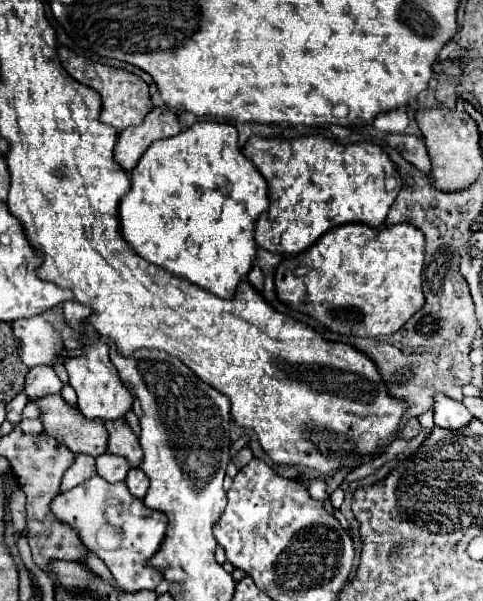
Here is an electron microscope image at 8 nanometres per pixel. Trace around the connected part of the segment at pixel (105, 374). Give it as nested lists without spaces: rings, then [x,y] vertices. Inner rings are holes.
[[[85,326],[91,340],[93,340],[93,346],[87,338],[79,336],[79,340],[83,342],[83,350],[85,354],[79,356],[79,358],[69,358],[65,362],[65,368],[69,372],[69,384],[71,388],[77,392],[79,396],[79,412],[85,416],[85,418],[99,418],[99,420],[119,420],[119,418],[125,418],[125,414],[131,410],[131,404],[133,404],[133,396],[129,394],[129,390],[123,386],[123,382],[119,380],[119,374],[115,370],[115,366],[111,364],[109,360],[109,348],[102,338],[97,338],[93,332],[93,326]]]

